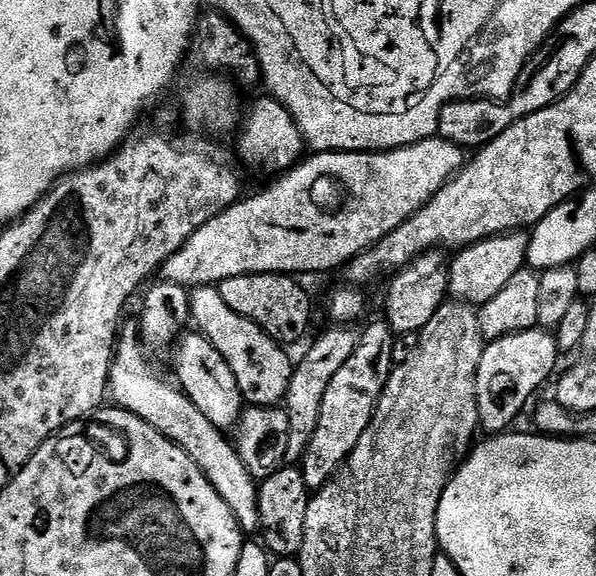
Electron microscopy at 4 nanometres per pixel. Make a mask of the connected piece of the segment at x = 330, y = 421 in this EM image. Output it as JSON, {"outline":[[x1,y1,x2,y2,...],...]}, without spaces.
{"outline":[[387,322,374,323,365,332,361,332,358,348,336,377,332,377,332,385,328,385,328,393,324,393,324,405,320,407,320,425,316,425,316,433,302,458,300,470,304,481,311,489,319,489,330,482,345,462,352,449,364,437,368,425,374,419,380,397,390,380,390,372,394,370,394,345,396,336]]}

